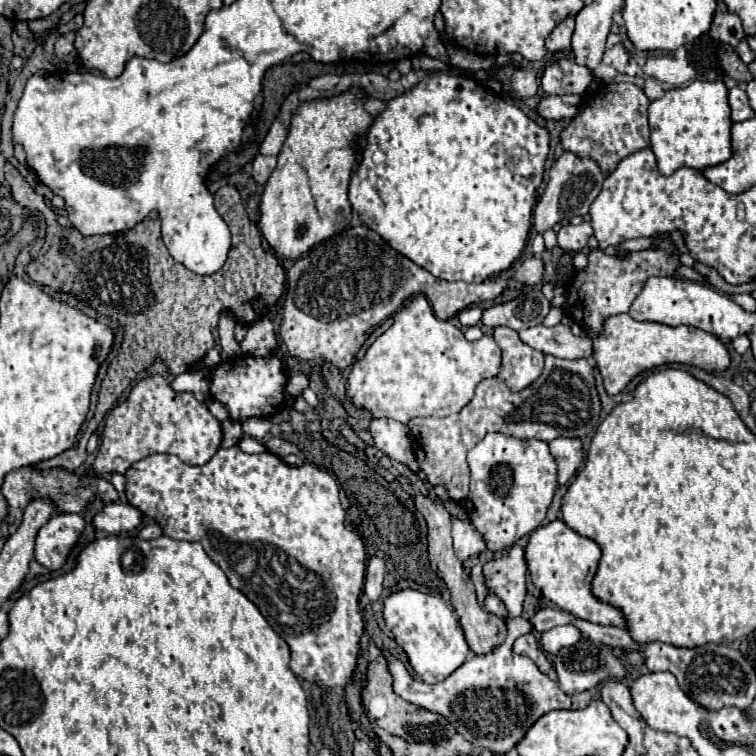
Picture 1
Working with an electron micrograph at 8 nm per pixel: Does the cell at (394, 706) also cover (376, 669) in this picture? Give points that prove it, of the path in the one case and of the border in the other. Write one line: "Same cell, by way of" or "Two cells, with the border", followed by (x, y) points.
Same cell, by way of (383, 688)

